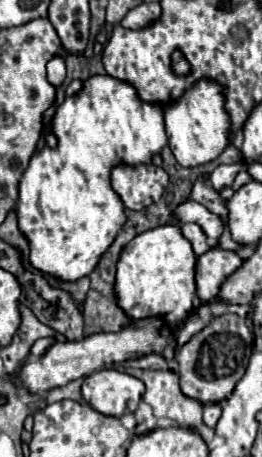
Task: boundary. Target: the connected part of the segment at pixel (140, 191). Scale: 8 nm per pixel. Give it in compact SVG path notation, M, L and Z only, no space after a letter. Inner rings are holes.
M140 164L134 168L116 166L112 170L112 188L128 210L142 210L142 208L158 202L166 190L166 186L168 186L168 174L164 172L164 168L154 166L154 164Z

